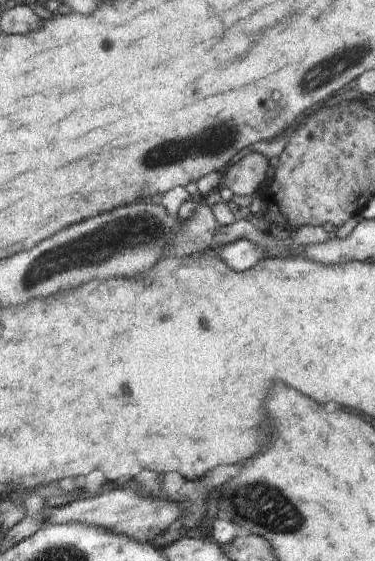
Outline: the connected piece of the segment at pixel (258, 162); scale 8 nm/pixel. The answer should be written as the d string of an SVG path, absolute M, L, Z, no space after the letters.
M250 152L224 173L221 185L237 195L254 195L267 171L267 159L259 152Z

